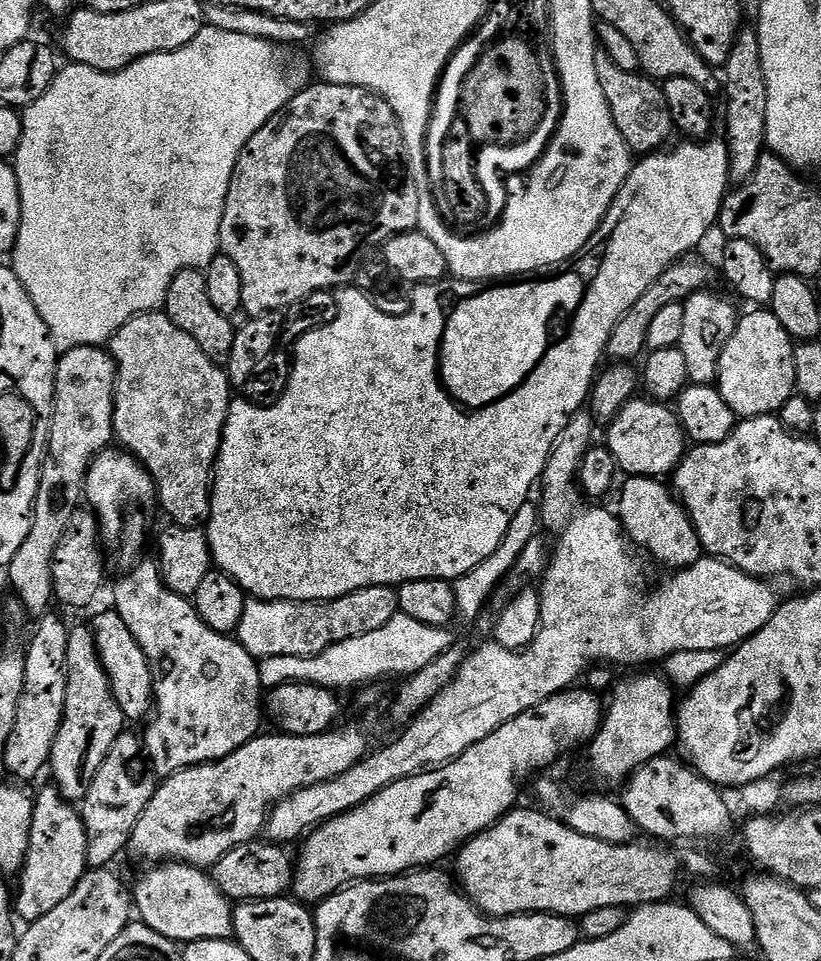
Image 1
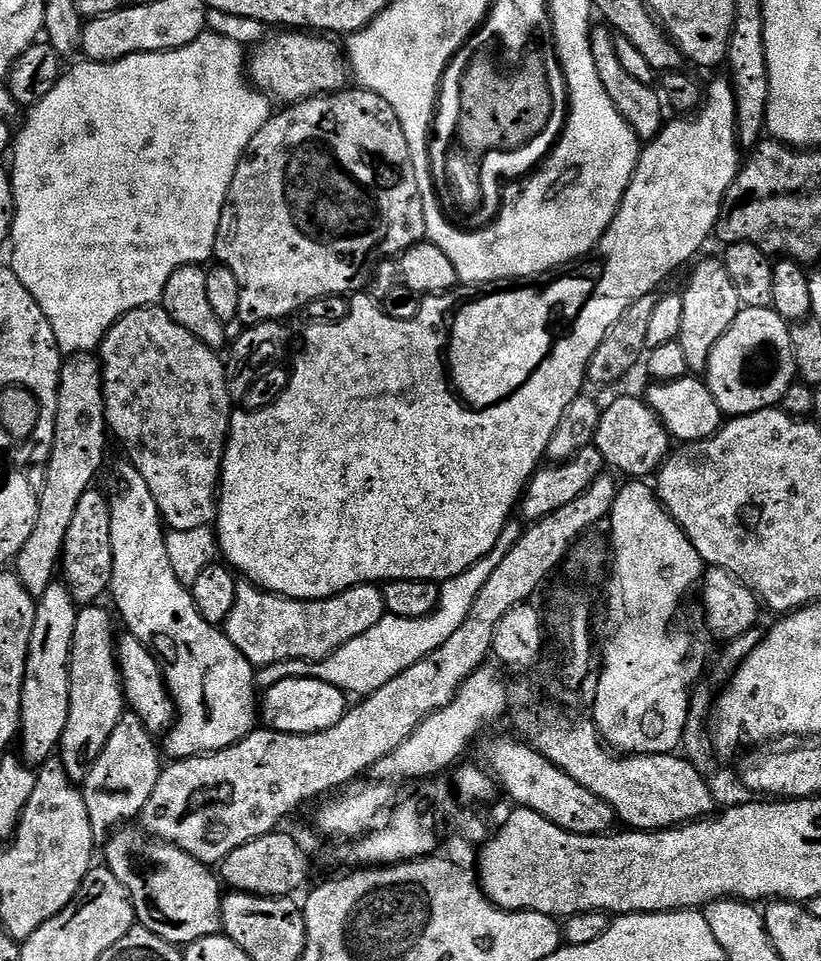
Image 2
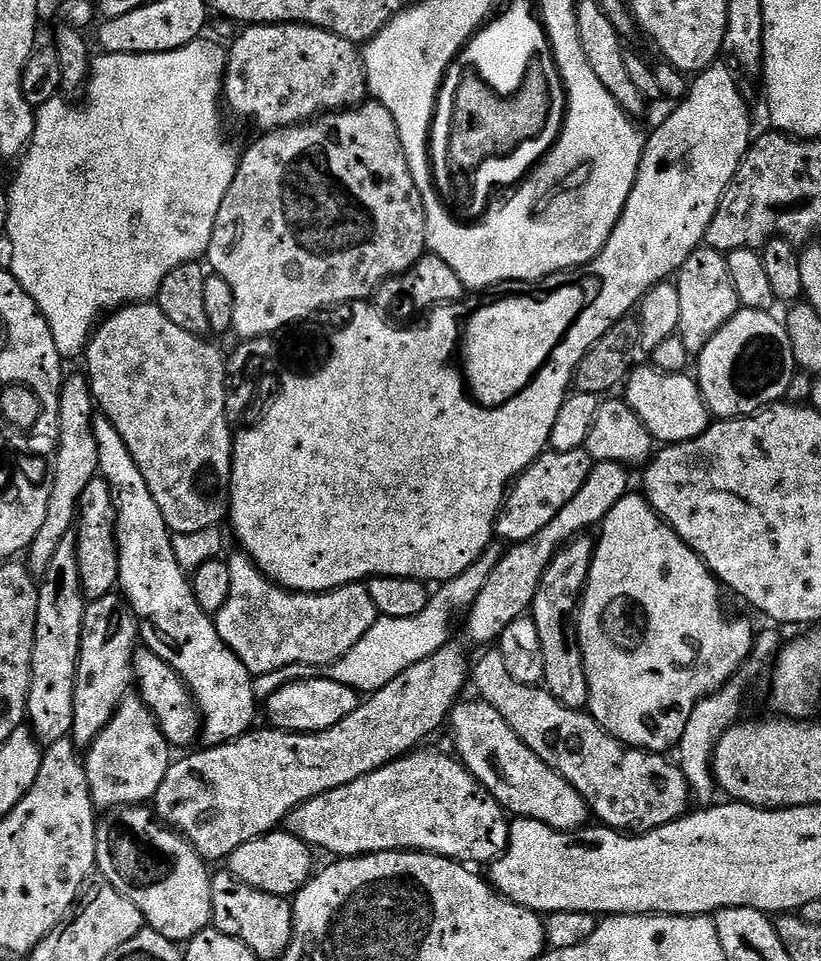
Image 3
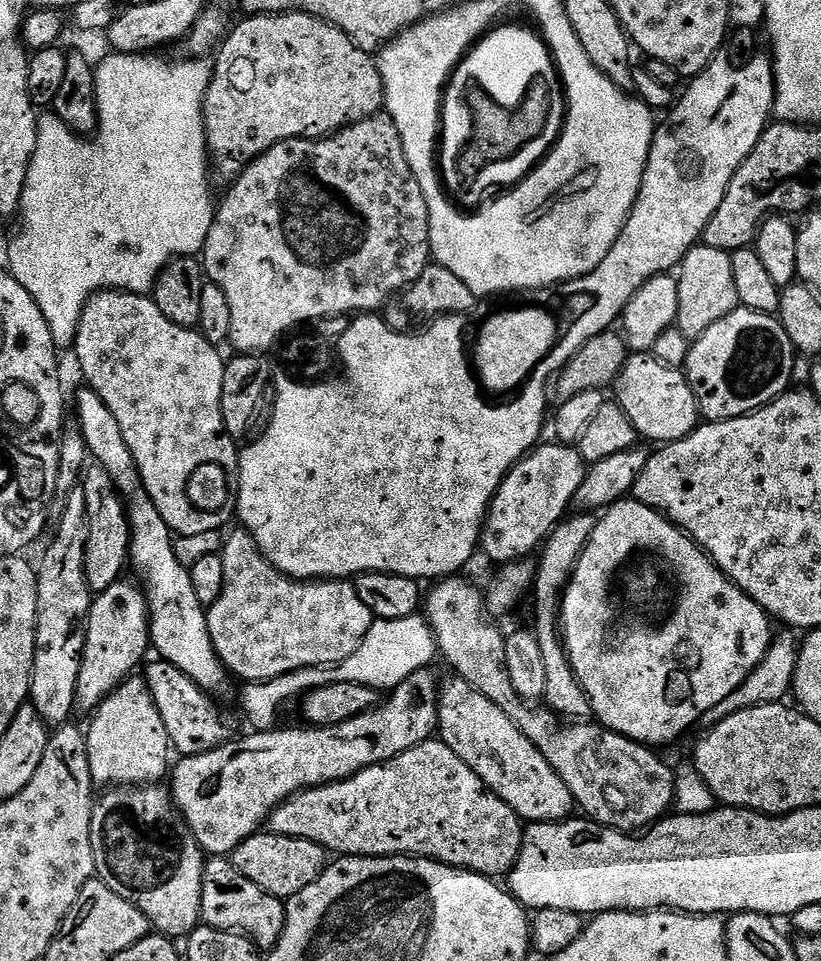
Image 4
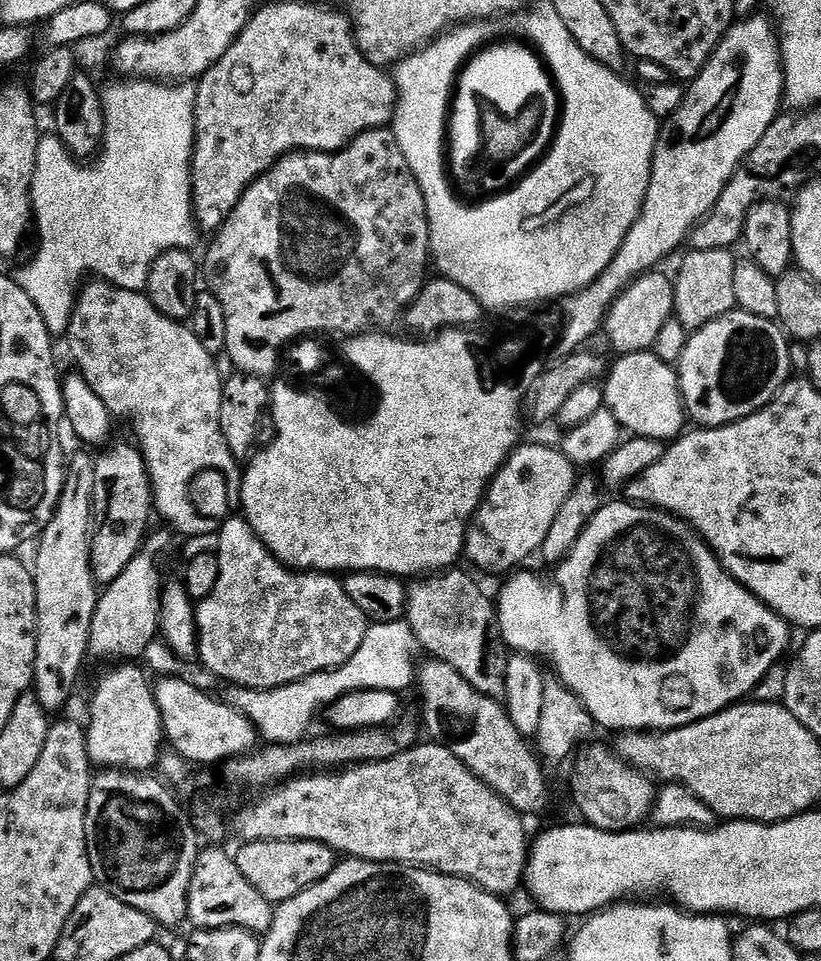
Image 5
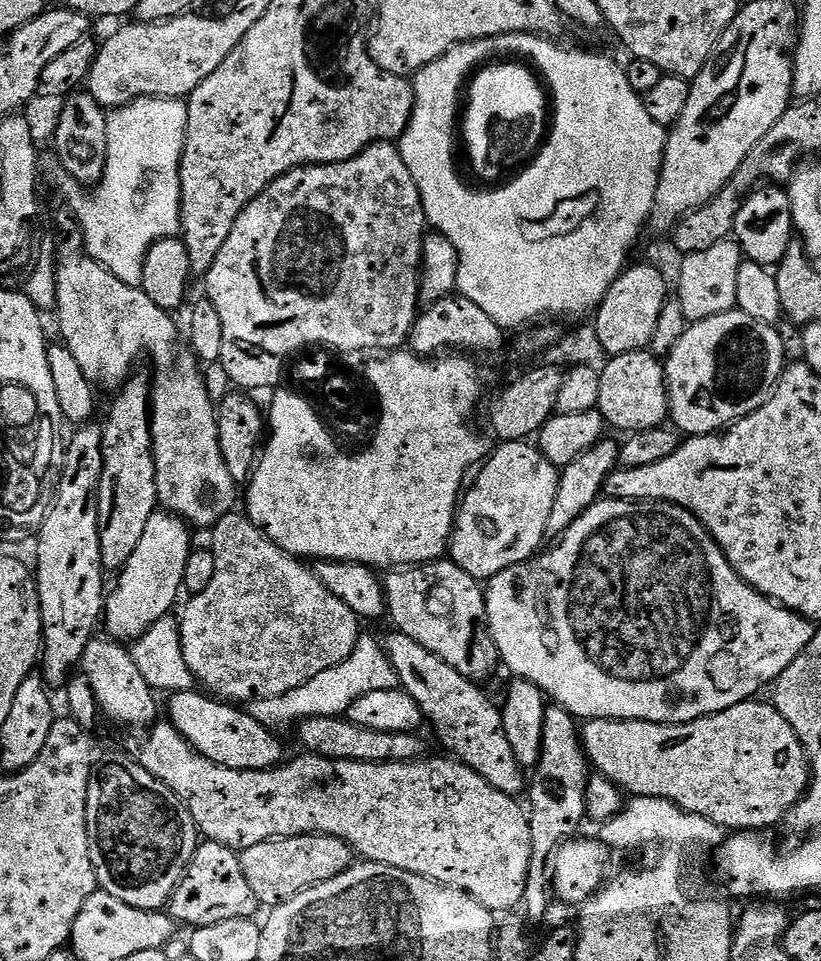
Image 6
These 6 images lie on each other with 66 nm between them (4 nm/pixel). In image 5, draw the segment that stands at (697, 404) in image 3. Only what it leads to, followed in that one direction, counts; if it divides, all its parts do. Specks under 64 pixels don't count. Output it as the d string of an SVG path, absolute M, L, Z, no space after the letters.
M651 350L617 355L615 359L603 377L602 387L604 407L618 418L621 429L642 438L658 438L665 442L677 439L685 431L686 413L675 367L662 362Z

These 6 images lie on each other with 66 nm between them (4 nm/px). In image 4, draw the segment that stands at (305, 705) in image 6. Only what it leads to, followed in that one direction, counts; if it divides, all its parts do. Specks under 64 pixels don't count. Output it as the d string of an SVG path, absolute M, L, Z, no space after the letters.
M417 614L411 616L410 618L398 618L397 620L377 620L373 619L372 625L370 626L370 630L366 634L366 638L362 638L362 646L358 646L358 650L354 650L354 654L350 654L350 658L346 658L343 660L338 666L329 666L326 668L303 668L302 670L294 670L290 674L282 674L278 678L274 678L273 680L262 680L259 682L248 682L243 685L244 689L240 692L240 708L244 711L244 716L249 720L253 725L251 726L257 732L271 732L273 729L277 727L281 723L280 720L280 711L283 710L284 707L287 706L288 703L292 700L292 692L300 692L299 694L307 694L309 692L314 691L316 688L324 688L328 687L331 684L338 683L356 683L361 684L362 686L375 688L377 690L391 690L397 688L399 684L402 682L406 682L406 678L410 678L410 674L414 674L418 670L422 670L423 668L429 667L433 662L432 659L437 659L438 649L436 647L436 635L433 634L432 628L428 624L427 619L423 615Z

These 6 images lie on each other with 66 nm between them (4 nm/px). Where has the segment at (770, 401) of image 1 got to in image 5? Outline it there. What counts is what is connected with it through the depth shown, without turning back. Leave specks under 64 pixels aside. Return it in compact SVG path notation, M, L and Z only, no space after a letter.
M739 310L728 312L722 318L718 318L714 322L710 322L706 326L699 328L697 332L691 333L686 342L686 350L682 350L680 363L675 365L676 376L680 379L680 393L684 399L684 410L690 417L691 423L693 420L693 425L702 428L720 428L724 424L733 424L735 420L741 420L750 414L754 414L759 408L765 408L780 393L781 388L790 379L792 368L790 364L790 350L788 349L789 343L789 337L777 321L767 320L766 318L754 318L754 314L746 314Z

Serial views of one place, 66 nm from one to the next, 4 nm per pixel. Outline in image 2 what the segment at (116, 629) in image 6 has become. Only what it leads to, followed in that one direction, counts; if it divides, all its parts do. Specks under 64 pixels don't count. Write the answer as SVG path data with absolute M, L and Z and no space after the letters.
M84 606L76 614L70 666L70 718L66 720L66 734L58 749L66 774L77 782L87 781L94 762L98 762L98 754L102 754L110 734L114 734L114 726L126 715L124 681L117 660L117 621L111 611L100 607L104 606Z

